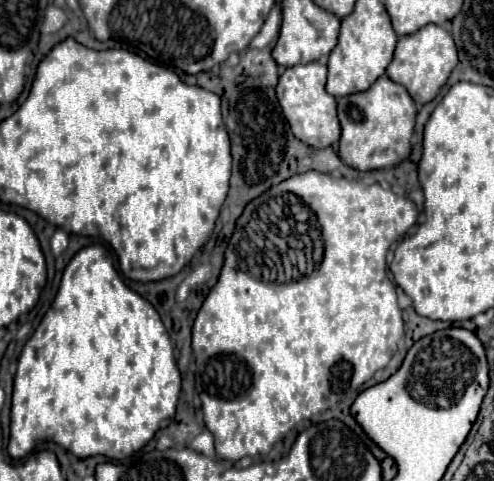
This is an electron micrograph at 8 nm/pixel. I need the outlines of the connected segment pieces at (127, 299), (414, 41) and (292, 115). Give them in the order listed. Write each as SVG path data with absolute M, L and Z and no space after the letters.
M105 245L83 247L65 267L53 305L19 355L11 401L13 431L7 451L13 459L19 459L43 441L55 441L79 459L105 455L121 461L151 441L157 429L169 425L179 391L181 375L159 313L147 299L123 283Z
M425 25L417 33L403 35L397 39L393 61L387 67L387 77L403 85L417 105L425 105L431 99L435 99L435 95L445 85L455 65L457 65L457 49L451 33L439 25Z
M313 61L305 65L287 67L275 87L279 105L283 109L287 123L291 125L293 135L311 147L329 147L337 143L341 135L335 97L331 97L325 91L325 81L327 81L327 65L321 61Z

